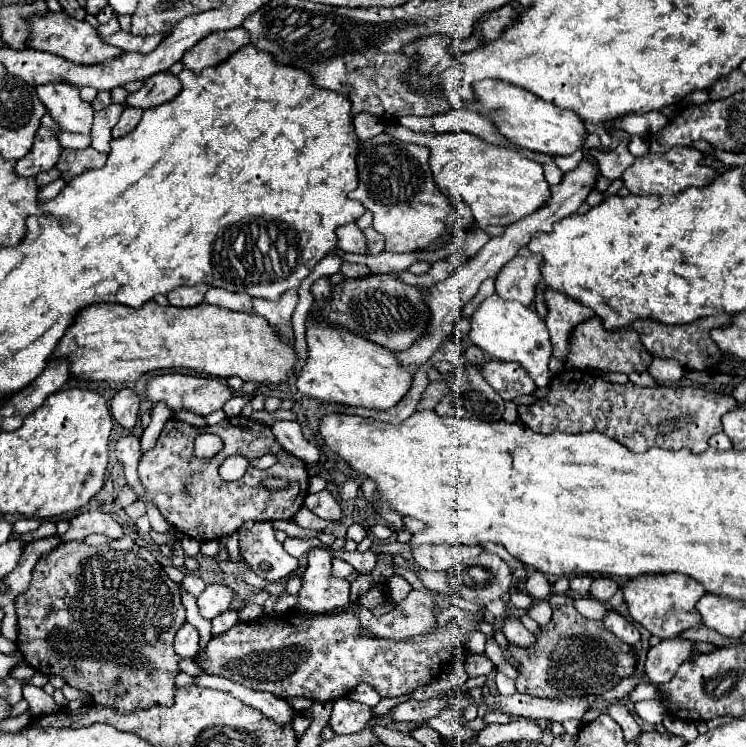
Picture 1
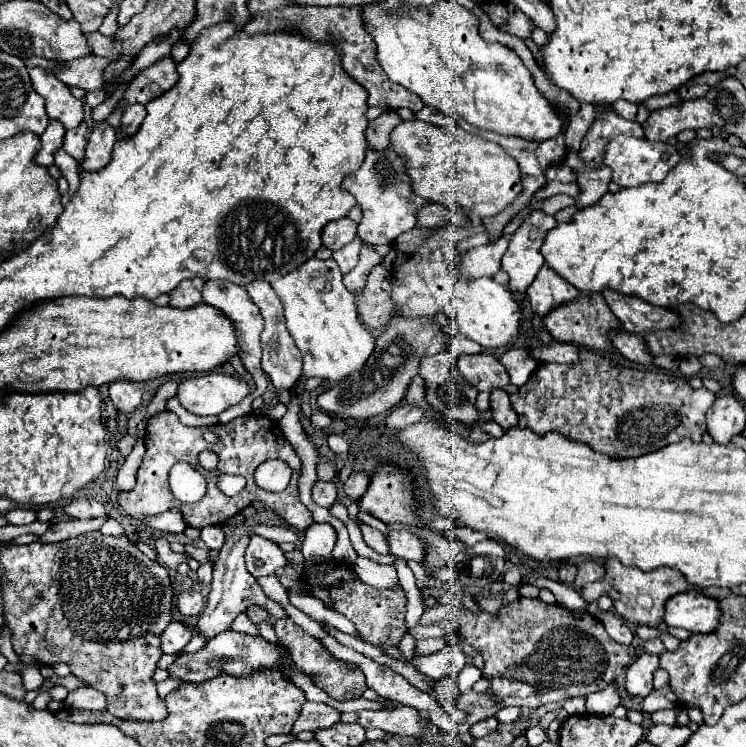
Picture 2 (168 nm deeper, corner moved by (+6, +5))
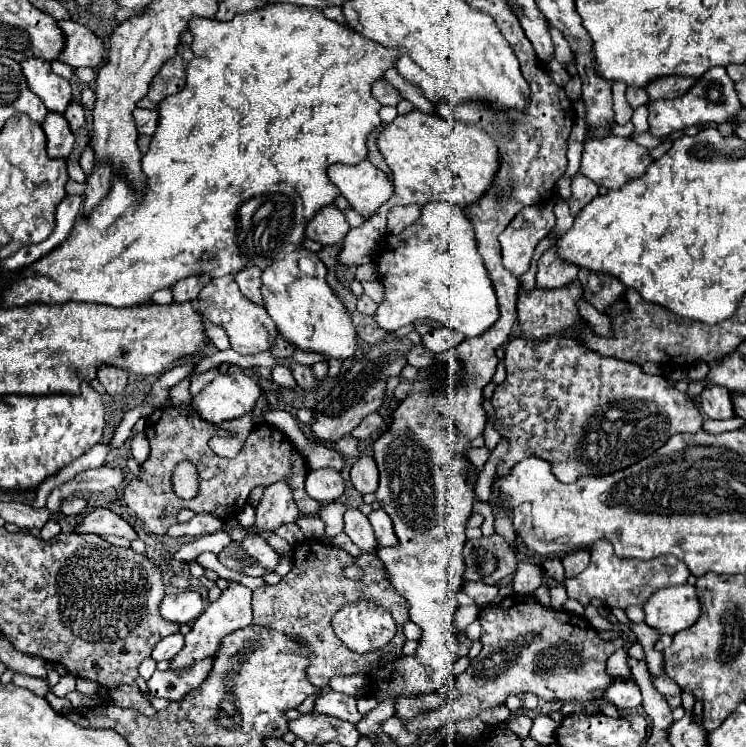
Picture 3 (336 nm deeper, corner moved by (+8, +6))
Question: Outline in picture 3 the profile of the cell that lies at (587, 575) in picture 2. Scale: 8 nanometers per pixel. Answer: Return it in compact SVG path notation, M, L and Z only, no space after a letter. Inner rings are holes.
M589 551L571 553L569 557L563 557L563 563L565 563L565 577L573 579L589 565Z

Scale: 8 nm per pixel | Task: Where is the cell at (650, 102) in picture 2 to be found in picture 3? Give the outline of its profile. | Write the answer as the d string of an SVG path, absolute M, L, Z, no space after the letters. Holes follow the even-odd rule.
M647 105L643 107L639 107L637 111L635 111L635 115L633 115L633 125L635 125L635 133L643 133L643 131L647 131L647 115L649 115L649 109L647 109Z

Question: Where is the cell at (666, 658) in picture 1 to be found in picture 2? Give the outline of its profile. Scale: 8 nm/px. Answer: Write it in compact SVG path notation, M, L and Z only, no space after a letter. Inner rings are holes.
M651 654L639 656L625 672L625 690L633 698L645 698L653 690L653 672L659 668L659 658Z

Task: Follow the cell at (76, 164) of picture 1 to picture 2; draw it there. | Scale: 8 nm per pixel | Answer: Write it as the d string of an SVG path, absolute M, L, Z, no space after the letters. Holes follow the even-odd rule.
M81 122L75 130L67 130L65 134L65 150L71 150L71 156L79 162L83 162L83 154L85 154L85 136L87 136L87 124Z

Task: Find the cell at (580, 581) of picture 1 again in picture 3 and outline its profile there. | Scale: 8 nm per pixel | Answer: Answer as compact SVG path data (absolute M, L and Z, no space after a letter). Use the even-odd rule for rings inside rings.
M559 557L547 559L547 561L543 563L543 569L545 569L547 577L551 577L551 579L555 579L559 585L563 585L563 581L565 581L565 567L563 567L563 563L561 563Z

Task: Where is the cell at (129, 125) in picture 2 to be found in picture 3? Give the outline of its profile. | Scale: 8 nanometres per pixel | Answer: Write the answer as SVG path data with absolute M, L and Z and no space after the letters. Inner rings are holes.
M135 109L133 111L133 119L135 119L135 125L137 125L137 131L139 133L145 133L145 135L151 135L157 127L157 113L155 111L149 111L149 109Z

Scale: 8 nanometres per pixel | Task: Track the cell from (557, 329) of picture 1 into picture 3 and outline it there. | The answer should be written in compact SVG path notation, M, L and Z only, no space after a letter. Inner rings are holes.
M555 247L543 253L543 257L537 263L537 287L541 289L561 289L565 285L571 285L577 279L579 267L569 265L561 261L555 253Z

